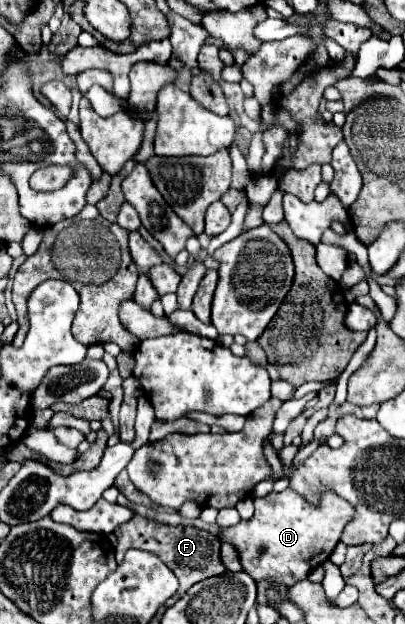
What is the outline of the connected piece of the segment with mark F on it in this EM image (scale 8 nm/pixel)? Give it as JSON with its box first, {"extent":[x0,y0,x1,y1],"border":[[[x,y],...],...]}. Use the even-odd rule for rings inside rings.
{"extent":[115,516,227,596],"border":[[[135,516],[125,524],[119,524],[119,528],[115,528],[115,536],[119,540],[117,548],[115,548],[115,556],[117,562],[121,562],[121,558],[125,556],[125,552],[129,548],[141,548],[151,550],[153,554],[157,554],[169,568],[171,572],[177,576],[179,580],[179,590],[175,596],[185,596],[185,592],[197,584],[199,580],[211,578],[211,576],[221,576],[227,572],[227,568],[223,568],[221,556],[219,556],[219,548],[221,548],[221,540],[219,536],[207,532],[207,530],[199,530],[197,526],[171,526],[171,524],[163,524],[151,518],[143,518],[143,516]]]}

